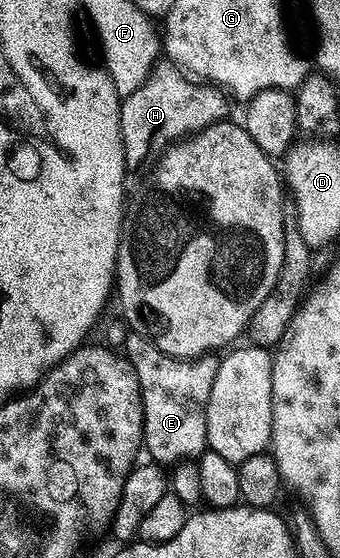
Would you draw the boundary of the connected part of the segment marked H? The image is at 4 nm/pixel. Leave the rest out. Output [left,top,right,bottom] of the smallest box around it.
[119,66,228,164]

